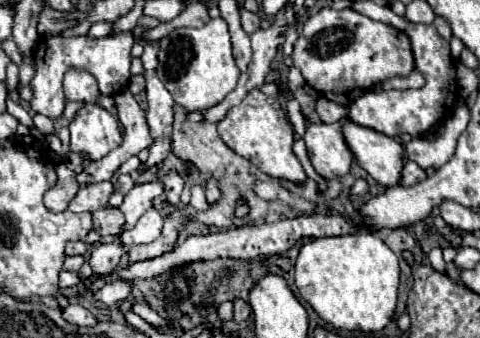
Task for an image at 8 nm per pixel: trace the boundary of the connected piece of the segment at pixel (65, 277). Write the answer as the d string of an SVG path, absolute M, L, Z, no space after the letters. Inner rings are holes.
M61 271L59 273L59 287L61 289L67 289L67 287L73 287L73 285L79 285L81 279L77 273L71 273L71 271Z

